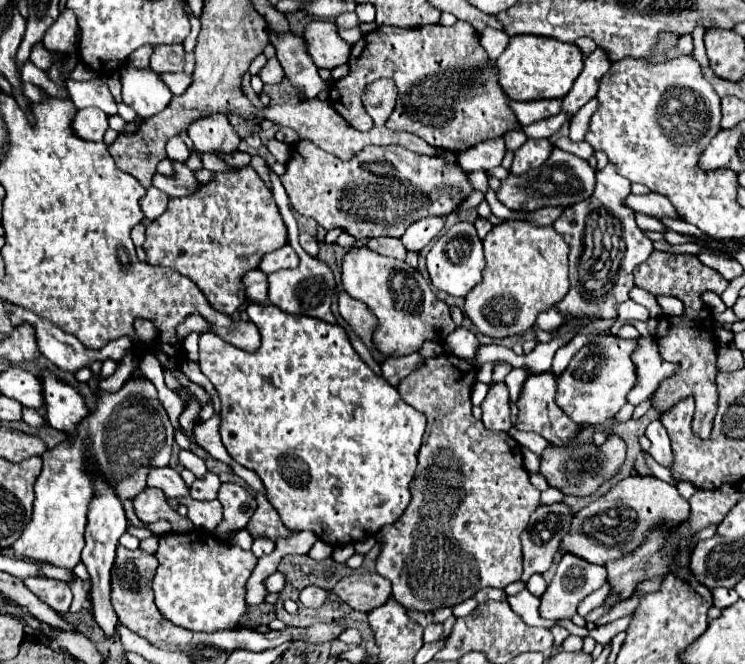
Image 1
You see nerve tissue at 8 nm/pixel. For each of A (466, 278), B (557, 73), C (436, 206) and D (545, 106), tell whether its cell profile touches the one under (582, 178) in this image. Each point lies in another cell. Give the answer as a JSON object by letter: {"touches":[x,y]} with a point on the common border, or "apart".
{"A":"apart","B":"apart","C":"apart","D":"apart"}

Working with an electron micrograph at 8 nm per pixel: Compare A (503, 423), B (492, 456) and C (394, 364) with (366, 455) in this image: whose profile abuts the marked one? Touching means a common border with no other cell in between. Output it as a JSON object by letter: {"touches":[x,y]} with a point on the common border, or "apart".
{"A":"apart","B":{"touches":[416,457]},"C":{"touches":[388,382]}}

